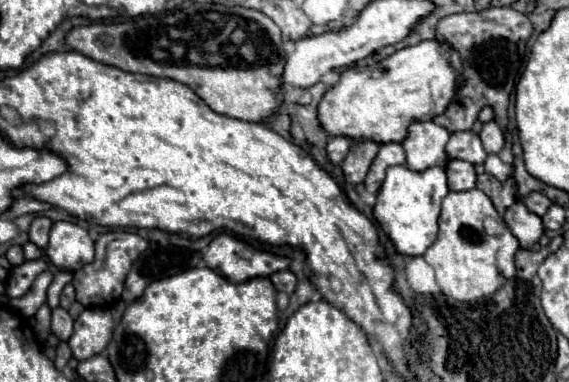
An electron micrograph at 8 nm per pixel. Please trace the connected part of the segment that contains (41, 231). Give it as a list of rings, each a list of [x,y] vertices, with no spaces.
[[[37,216],[37,218],[31,222],[31,228],[29,228],[29,240],[31,240],[33,244],[37,244],[39,248],[45,248],[51,226],[53,226],[53,220],[51,220],[51,218],[47,218],[47,216]]]

